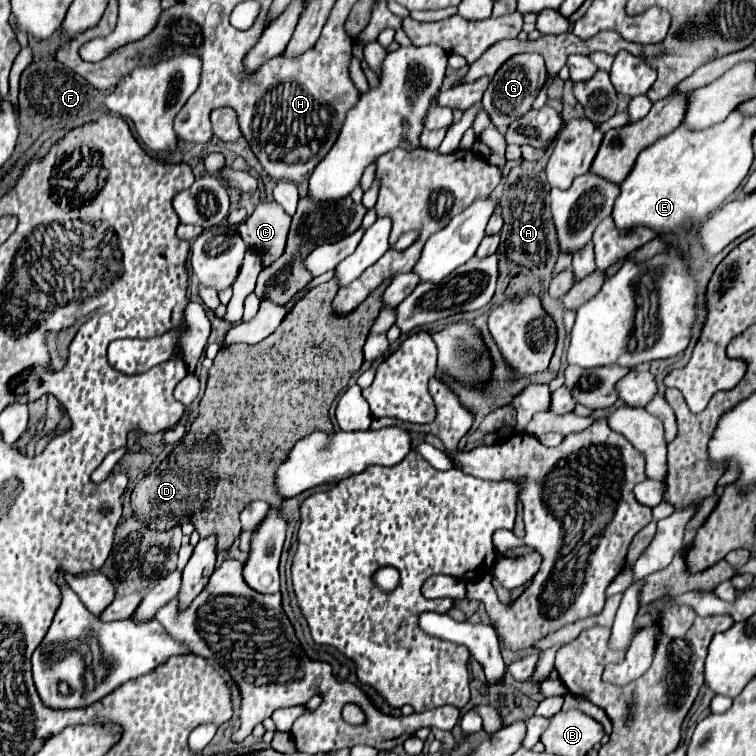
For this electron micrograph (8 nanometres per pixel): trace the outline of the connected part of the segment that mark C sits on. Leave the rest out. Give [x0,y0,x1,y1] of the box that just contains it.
[238,202,290,268]

